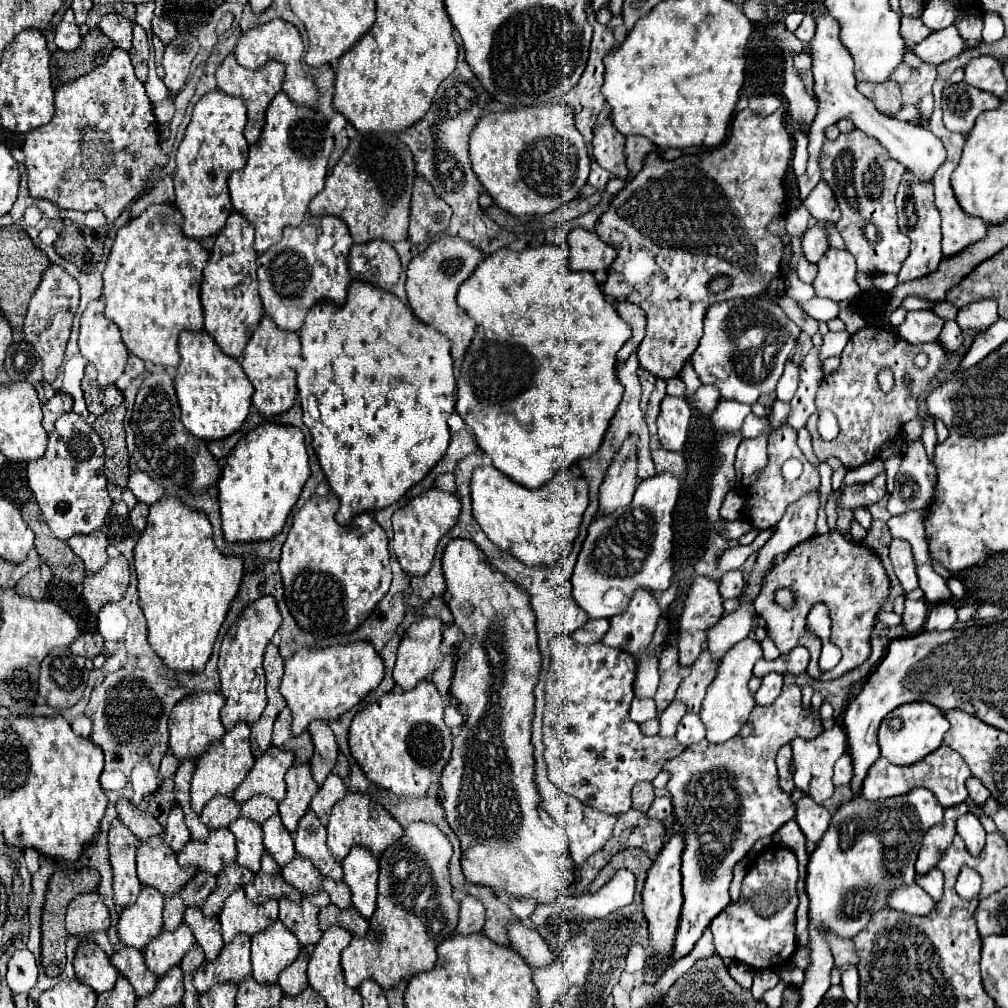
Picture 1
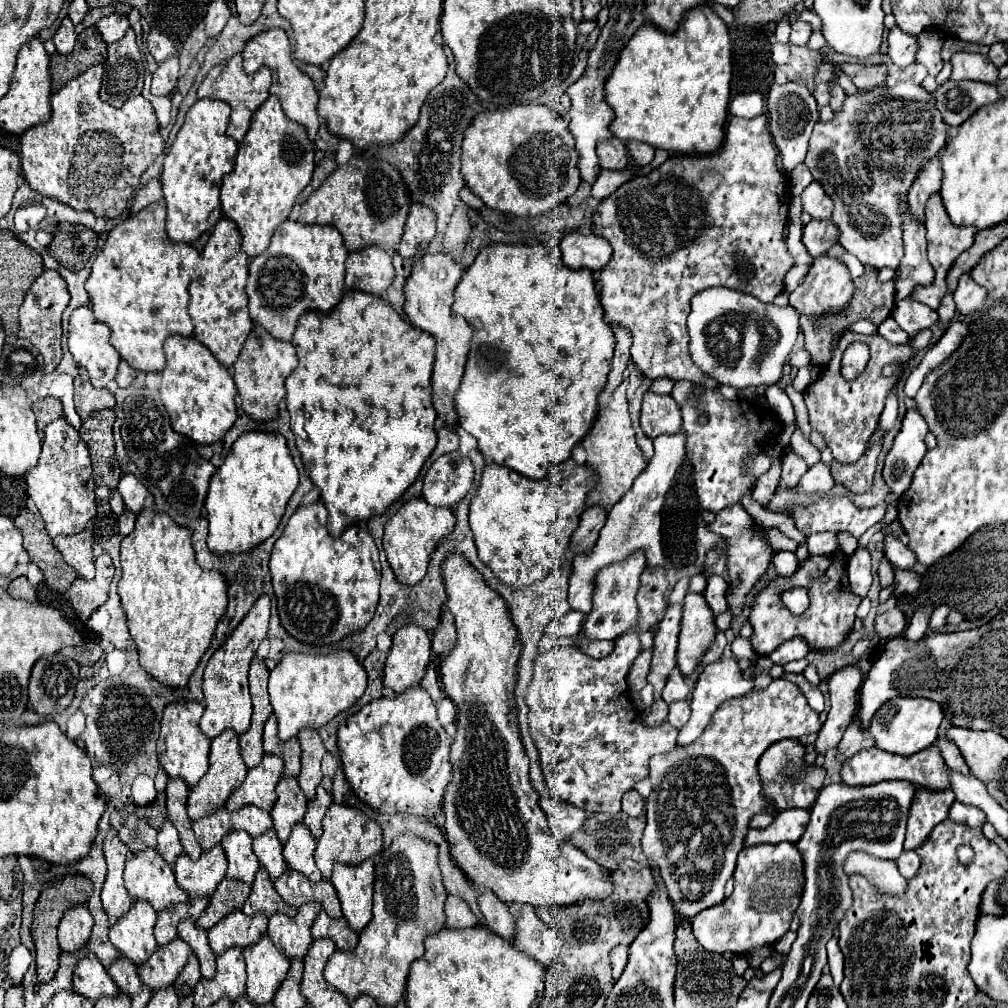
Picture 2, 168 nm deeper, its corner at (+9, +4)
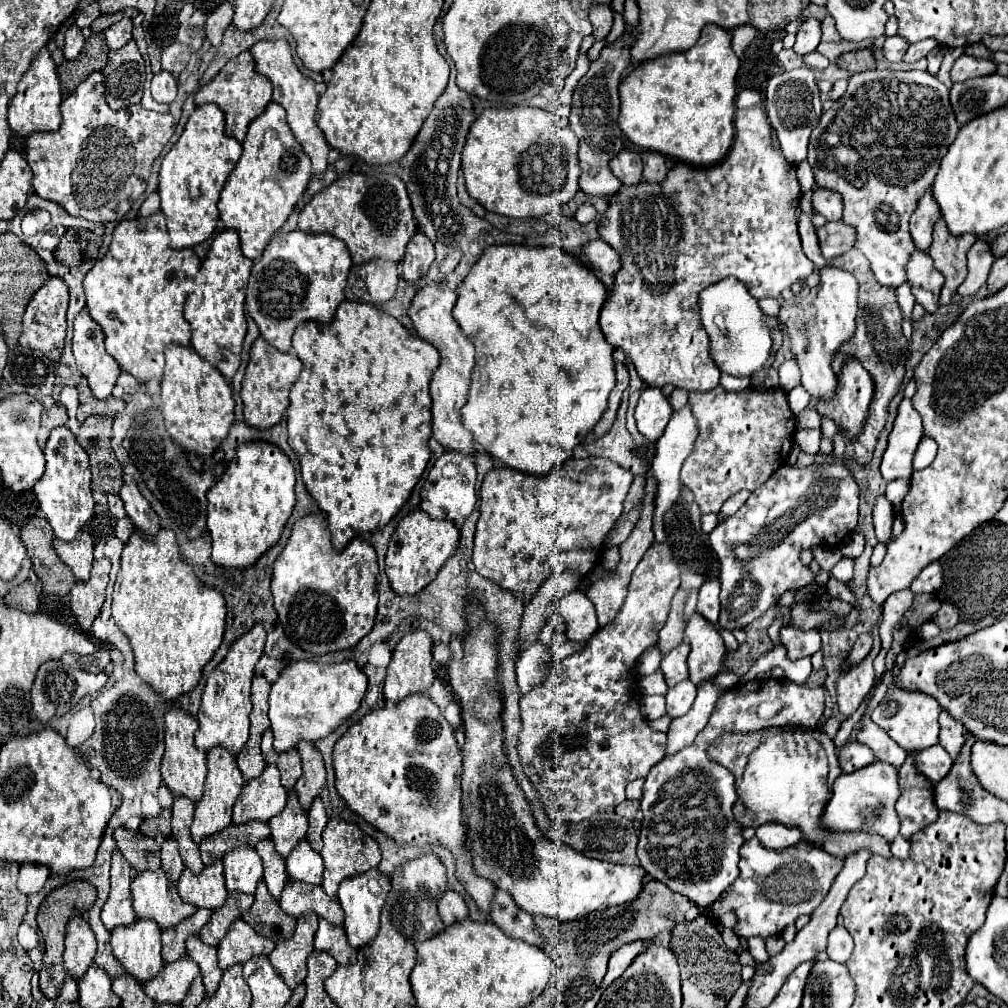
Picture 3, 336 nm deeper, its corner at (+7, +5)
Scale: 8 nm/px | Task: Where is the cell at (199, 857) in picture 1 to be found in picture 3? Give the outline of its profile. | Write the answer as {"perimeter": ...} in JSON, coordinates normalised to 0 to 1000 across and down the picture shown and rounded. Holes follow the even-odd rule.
{"perimeter":[[[212,855],[196,869],[188,867],[188,863],[183,863],[177,873],[177,887],[183,895],[192,897],[194,901],[216,903],[218,899],[222,899],[226,883],[220,871],[220,855]]]}

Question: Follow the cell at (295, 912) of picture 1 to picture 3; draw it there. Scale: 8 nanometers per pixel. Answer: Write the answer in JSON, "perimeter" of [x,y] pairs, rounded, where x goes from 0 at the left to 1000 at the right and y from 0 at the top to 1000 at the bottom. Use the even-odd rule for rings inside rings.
{"perimeter":[[[302,907],[294,915],[294,923],[290,931],[280,931],[274,937],[272,944],[266,948],[272,962],[276,962],[278,970],[292,982],[304,968],[304,950],[312,944],[312,927],[315,921],[313,907]]]}

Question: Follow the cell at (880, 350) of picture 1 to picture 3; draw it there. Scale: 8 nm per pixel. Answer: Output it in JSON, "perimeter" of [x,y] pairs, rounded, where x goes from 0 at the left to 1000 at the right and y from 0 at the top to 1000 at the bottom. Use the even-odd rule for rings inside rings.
{"perimeter":[[[839,359],[831,375],[829,393],[819,399],[819,403],[812,403],[812,409],[823,413],[833,427],[845,433],[855,427],[865,391],[867,377],[859,371],[859,367],[855,367],[849,359]]]}

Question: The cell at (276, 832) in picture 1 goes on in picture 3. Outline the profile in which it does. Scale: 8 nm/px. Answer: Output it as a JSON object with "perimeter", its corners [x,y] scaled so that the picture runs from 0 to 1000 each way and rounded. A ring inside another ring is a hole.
{"perimeter":[[[264,831],[260,835],[256,835],[254,839],[254,845],[258,847],[260,855],[262,855],[262,875],[268,883],[268,887],[278,893],[278,887],[280,887],[280,881],[284,879],[286,875],[286,867],[284,867],[284,859],[282,859],[282,853],[276,849],[276,845],[272,843],[272,837]]]}

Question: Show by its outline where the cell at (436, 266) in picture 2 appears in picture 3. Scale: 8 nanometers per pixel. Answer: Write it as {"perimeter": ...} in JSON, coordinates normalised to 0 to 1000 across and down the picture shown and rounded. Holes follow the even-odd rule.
{"perimeter":[[[427,282],[419,286],[405,312],[411,319],[413,331],[435,345],[437,349],[437,363],[433,365],[429,379],[427,379],[427,391],[429,391],[429,435],[438,440],[442,448],[458,448],[458,450],[470,450],[470,435],[460,425],[456,415],[456,405],[464,397],[464,385],[466,385],[466,373],[470,363],[470,343],[466,335],[462,335],[454,323],[454,319],[448,313],[448,304],[452,302],[452,288],[438,282]]]}

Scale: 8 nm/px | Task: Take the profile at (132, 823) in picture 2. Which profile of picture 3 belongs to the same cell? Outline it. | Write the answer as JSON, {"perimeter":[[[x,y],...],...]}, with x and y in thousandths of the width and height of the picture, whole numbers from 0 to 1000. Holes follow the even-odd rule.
{"perimeter":[[[117,821],[113,825],[113,833],[129,861],[137,867],[143,863],[157,863],[159,861],[159,841],[157,837],[139,827],[139,825],[129,825],[125,821]]]}

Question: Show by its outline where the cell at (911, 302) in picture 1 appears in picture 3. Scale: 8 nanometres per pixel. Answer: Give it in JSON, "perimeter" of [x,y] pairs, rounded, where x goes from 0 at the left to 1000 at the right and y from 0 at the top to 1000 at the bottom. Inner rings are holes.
{"perimeter":[[[935,216],[929,220],[927,224],[927,240],[921,248],[921,252],[927,258],[927,266],[935,270],[935,274],[938,276],[937,284],[935,284],[935,294],[933,294],[933,302],[940,302],[944,292],[948,290],[948,286],[956,280],[958,276],[958,250],[964,246],[964,242],[968,240],[966,234],[954,234],[954,236],[946,236],[944,232],[940,232],[938,222],[935,222]]]}

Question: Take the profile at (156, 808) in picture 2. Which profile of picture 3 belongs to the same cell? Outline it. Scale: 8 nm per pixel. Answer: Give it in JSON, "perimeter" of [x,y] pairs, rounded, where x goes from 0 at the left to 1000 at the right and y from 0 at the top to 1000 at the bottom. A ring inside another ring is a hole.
{"perimeter":[[[161,804],[159,810],[143,813],[137,823],[141,823],[141,827],[147,827],[147,831],[153,831],[157,835],[157,839],[161,839],[163,831],[171,829],[171,825],[169,825],[169,804]]]}

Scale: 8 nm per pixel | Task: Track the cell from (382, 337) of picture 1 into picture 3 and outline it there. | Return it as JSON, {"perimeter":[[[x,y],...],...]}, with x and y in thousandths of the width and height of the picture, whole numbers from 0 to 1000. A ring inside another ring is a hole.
{"perimeter":[[[345,298],[335,304],[335,310],[329,319],[302,319],[300,323],[296,323],[296,327],[290,333],[290,343],[292,343],[294,353],[300,357],[302,365],[300,365],[300,371],[294,377],[294,381],[288,385],[288,403],[286,403],[286,413],[284,413],[286,427],[294,427],[294,431],[304,438],[306,448],[296,454],[302,482],[325,516],[325,524],[329,528],[329,542],[333,546],[341,546],[349,534],[353,534],[357,530],[379,526],[389,516],[389,512],[393,512],[399,506],[399,502],[407,494],[409,484],[421,470],[421,464],[427,456],[425,437],[429,433],[429,415],[427,415],[429,395],[425,389],[425,381],[429,377],[431,367],[437,361],[437,351],[429,341],[425,341],[419,335],[415,335],[413,331],[405,329],[393,315],[379,310],[377,306],[359,302],[359,300],[353,302],[353,300],[345,300]]]}

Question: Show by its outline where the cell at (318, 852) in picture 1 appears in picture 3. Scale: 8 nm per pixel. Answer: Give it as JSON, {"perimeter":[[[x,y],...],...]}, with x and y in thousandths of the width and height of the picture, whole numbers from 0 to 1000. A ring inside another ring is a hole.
{"perimeter":[[[300,833],[300,837],[296,837],[284,851],[284,867],[288,873],[317,879],[319,863],[321,863],[319,849],[313,847],[304,833]]]}

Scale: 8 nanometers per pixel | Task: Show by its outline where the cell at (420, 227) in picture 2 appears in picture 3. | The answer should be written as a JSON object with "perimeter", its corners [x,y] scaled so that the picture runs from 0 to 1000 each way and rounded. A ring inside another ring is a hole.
{"perimeter":[[[413,230],[413,234],[407,238],[407,242],[403,246],[403,254],[399,258],[401,278],[405,282],[415,282],[415,278],[419,274],[423,274],[429,260],[431,260],[429,240],[419,230]]]}

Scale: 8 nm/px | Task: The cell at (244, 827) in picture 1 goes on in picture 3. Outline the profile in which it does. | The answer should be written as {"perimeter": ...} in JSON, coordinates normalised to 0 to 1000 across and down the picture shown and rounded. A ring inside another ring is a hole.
{"perimeter":[[[238,837],[222,849],[222,871],[226,885],[252,887],[260,873],[260,853],[252,841]]]}

